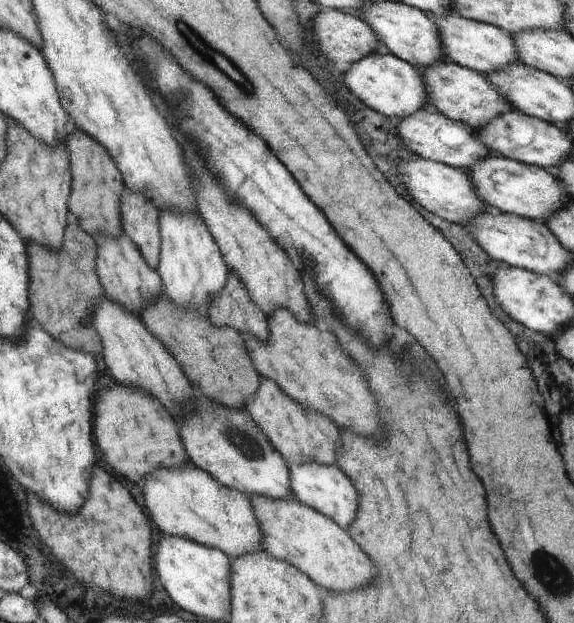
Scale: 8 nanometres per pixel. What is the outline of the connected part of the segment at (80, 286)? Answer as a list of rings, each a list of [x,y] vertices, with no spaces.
[[[70,223],[64,247],[58,253],[29,242],[29,314],[62,345],[94,356],[103,353],[101,337],[92,323],[92,316],[104,297],[104,289],[97,274],[95,239],[79,227]]]

